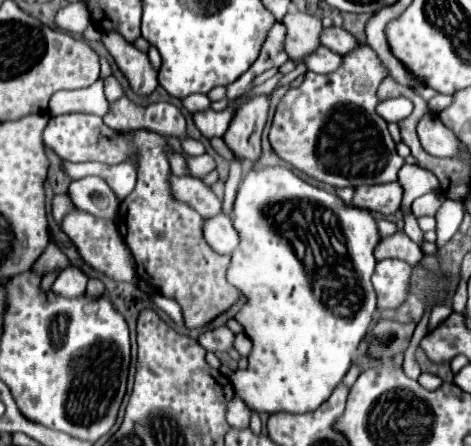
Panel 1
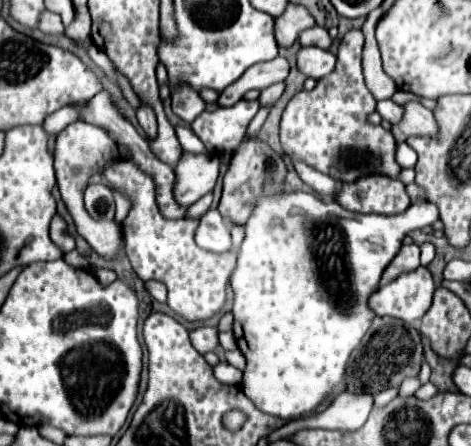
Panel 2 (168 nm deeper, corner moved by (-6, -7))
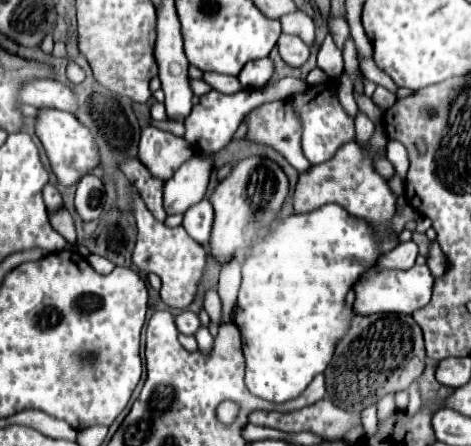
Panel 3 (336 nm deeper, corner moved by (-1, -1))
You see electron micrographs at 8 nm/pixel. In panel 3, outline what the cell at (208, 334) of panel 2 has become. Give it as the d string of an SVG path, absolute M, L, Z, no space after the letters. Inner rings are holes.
M181 311L177 317L175 317L175 323L177 323L177 329L185 335L195 335L195 331L199 329L199 317L193 313L193 311Z

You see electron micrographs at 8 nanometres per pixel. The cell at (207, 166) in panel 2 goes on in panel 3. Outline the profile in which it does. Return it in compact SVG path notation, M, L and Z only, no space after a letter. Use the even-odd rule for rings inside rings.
M191 157L181 165L175 175L163 185L163 205L167 215L185 213L199 203L207 191L211 175L211 163L207 159Z

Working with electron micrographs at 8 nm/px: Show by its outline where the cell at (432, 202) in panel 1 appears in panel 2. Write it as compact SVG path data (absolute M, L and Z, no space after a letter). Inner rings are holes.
M304 191L260 197L256 201L244 225L246 237L238 251L238 265L230 277L234 289L234 335L238 349L248 361L242 391L256 409L290 421L312 413L336 393L336 385L344 383L352 351L360 345L376 317L368 299L378 289L386 265L402 247L408 231L422 229L438 219L438 207L430 201L410 205L404 213L390 217L352 213L336 201L326 203Z

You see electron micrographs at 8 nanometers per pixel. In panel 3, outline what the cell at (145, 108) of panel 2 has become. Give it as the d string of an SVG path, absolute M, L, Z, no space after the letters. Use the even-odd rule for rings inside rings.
M145 127L139 141L139 159L153 173L153 177L167 181L173 177L177 167L181 167L193 149L185 139L165 133L157 127Z

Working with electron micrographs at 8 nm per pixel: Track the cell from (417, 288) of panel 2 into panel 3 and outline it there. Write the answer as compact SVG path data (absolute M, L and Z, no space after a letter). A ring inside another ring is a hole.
M413 265L407 271L393 271L393 269L375 269L369 267L365 273L355 281L355 303L353 311L357 315L373 315L373 313L413 313L415 309L425 307L431 301L433 289L433 275L427 265Z

